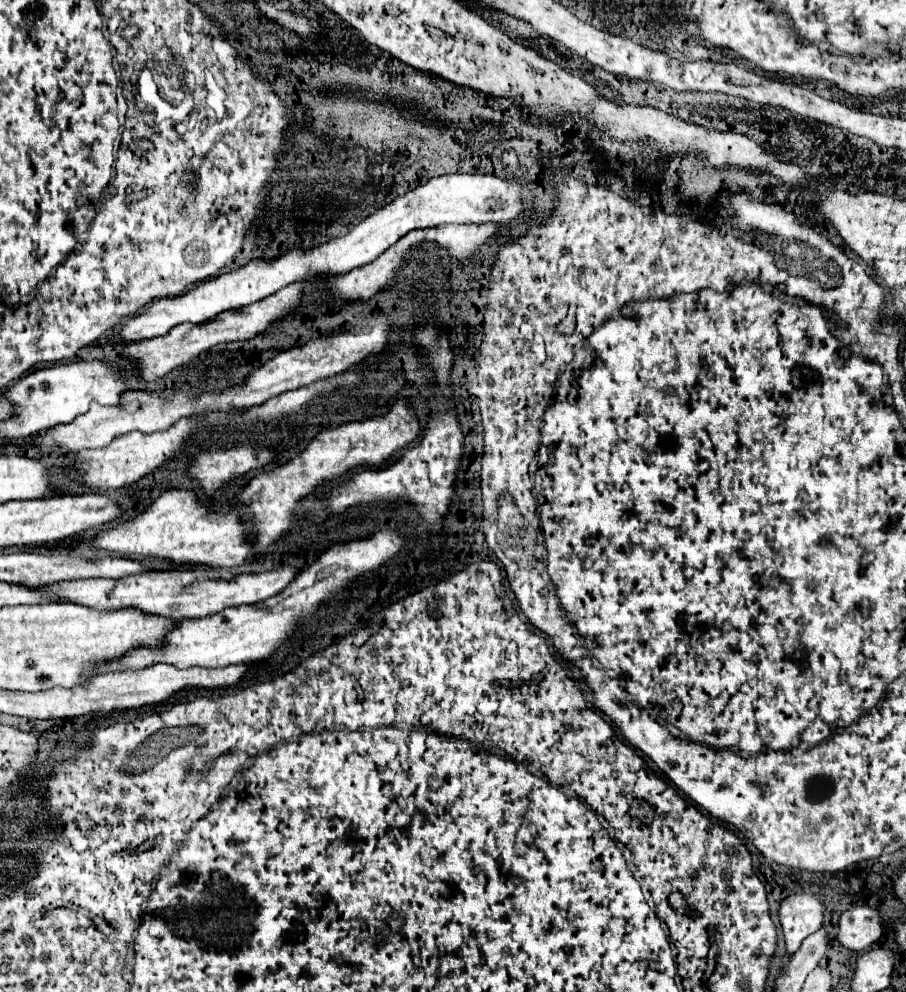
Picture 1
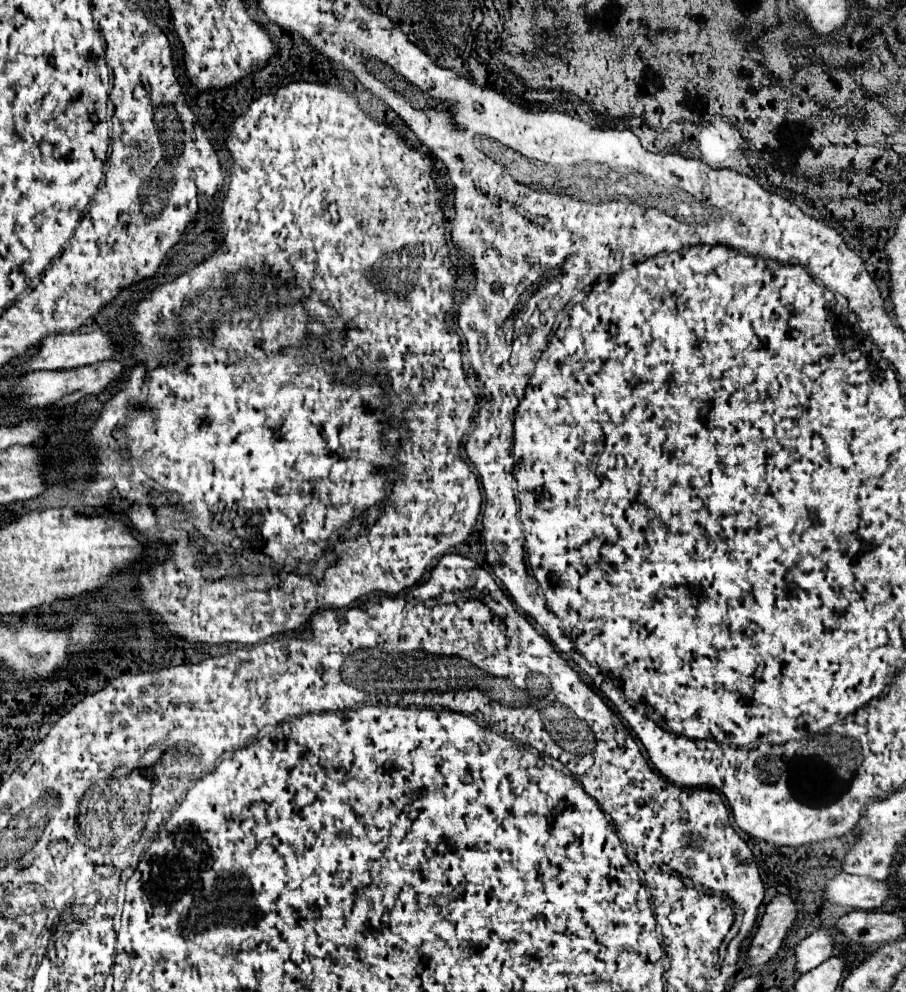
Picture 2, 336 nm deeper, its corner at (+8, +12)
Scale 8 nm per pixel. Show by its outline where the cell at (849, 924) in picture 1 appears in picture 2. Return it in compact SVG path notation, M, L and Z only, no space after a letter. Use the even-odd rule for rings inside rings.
M820 928L808 938L800 940L798 946L794 948L794 954L796 954L794 974L796 976L806 974L818 964L822 964L824 960L828 960L832 956L832 948L834 948L834 940L826 928Z

